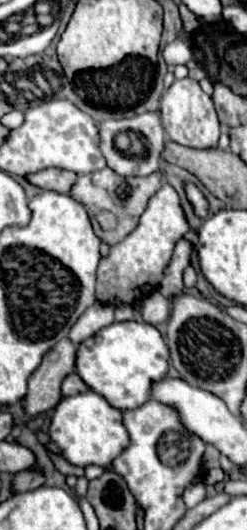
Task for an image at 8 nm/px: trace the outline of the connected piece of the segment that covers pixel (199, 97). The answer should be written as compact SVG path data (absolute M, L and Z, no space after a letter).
M181 79L175 81L161 97L159 101L159 111L161 111L161 123L163 129L167 133L167 137L179 145L187 145L187 147L195 147L195 149L209 149L209 147L217 147L217 139L219 139L219 119L213 107L213 101L207 93L201 91L199 83L195 79Z

